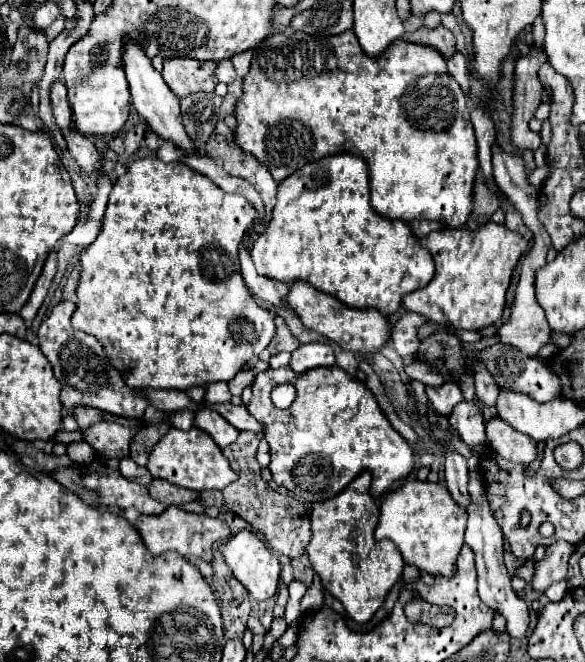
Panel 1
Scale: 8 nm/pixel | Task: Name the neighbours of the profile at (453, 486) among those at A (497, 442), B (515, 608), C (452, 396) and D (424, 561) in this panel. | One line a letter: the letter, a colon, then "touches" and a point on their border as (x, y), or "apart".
A: apart
B: touches (467, 484)
C: apart
D: touches (454, 500)

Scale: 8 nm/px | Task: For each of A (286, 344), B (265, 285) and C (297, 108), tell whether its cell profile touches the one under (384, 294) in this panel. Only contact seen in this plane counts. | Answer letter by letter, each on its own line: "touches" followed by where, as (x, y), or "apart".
A: apart
B: touches (262, 274)
C: touches (368, 180)

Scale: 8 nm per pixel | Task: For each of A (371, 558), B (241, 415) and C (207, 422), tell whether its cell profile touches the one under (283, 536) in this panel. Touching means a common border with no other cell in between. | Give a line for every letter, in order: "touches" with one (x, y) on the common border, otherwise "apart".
A: touches (310, 529)
B: touches (248, 430)
C: touches (232, 442)

